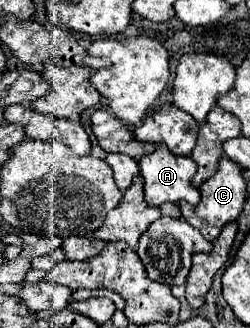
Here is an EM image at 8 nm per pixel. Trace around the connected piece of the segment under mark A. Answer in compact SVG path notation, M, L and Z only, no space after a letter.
M158 145L154 153L148 153L140 157L140 175L144 177L144 193L146 193L146 203L150 207L158 207L166 201L178 203L178 201L188 201L196 205L200 201L200 191L192 185L192 177L196 175L198 165L192 161L192 157L182 157L182 155L172 155L164 145Z

